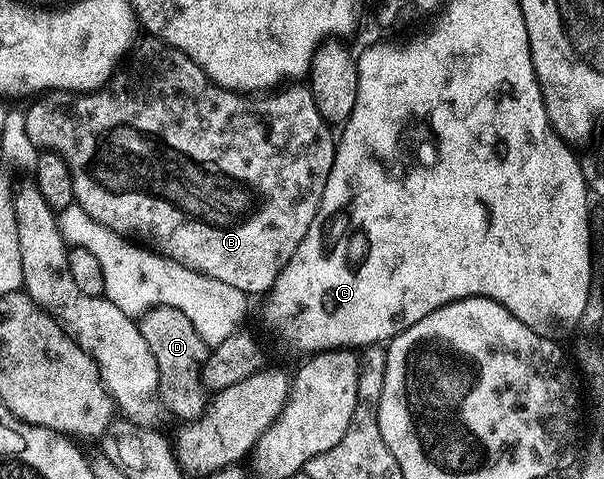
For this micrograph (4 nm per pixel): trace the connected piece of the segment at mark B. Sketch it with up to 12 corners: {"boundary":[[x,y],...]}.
{"boundary":[[147,37],[23,111],[93,221],[249,297],[336,136]]}

